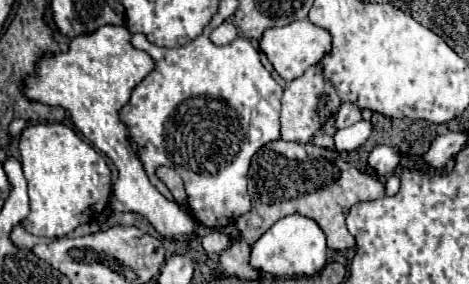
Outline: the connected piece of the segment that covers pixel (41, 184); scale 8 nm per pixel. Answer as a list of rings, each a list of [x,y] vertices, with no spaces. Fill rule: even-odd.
[[[62,122],[28,124],[20,134],[18,148],[30,192],[30,214],[22,226],[30,234],[46,238],[66,236],[108,206],[112,190],[110,168],[104,156],[78,138],[70,126]]]

